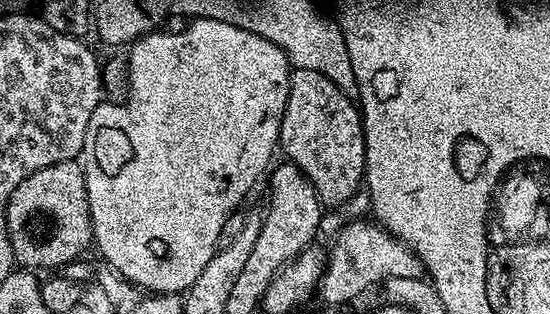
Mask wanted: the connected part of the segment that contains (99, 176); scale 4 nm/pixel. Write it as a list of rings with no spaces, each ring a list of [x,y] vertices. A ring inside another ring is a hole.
[[[205,17],[190,19],[179,33],[166,30],[149,31],[129,44],[127,51],[129,51],[129,62],[127,61],[129,97],[126,98],[125,104],[102,102],[95,110],[95,114],[91,114],[91,122],[87,126],[85,135],[83,167],[87,182],[89,213],[93,219],[93,244],[101,251],[100,259],[130,284],[135,284],[138,288],[153,294],[181,294],[193,285],[199,274],[203,274],[203,266],[207,266],[207,262],[211,262],[211,258],[217,253],[223,222],[227,222],[231,213],[242,207],[241,203],[244,202],[245,195],[252,190],[253,183],[261,175],[262,179],[267,169],[274,163],[273,151],[276,153],[279,148],[281,119],[289,97],[291,65],[283,50],[275,46],[275,42],[267,42],[267,38],[237,24]]]

